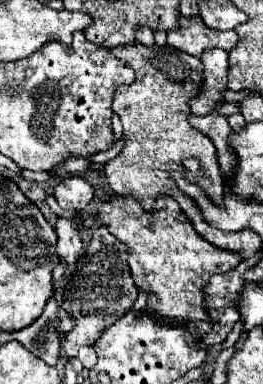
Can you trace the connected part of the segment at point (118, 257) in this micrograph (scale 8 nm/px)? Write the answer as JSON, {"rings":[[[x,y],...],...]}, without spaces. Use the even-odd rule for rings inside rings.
{"rings":[[[97,227],[89,247],[75,263],[73,279],[65,285],[63,297],[59,299],[61,307],[69,313],[71,319],[75,319],[75,327],[63,337],[63,351],[67,353],[67,357],[77,357],[79,347],[93,345],[101,337],[101,333],[111,327],[111,323],[115,323],[131,309],[137,295],[139,289],[135,287],[127,269],[127,247],[115,241],[107,227]]]}

